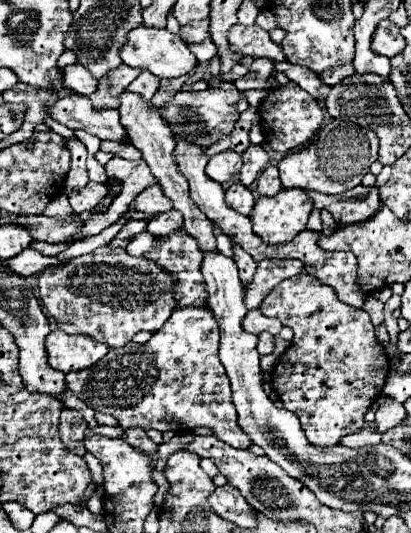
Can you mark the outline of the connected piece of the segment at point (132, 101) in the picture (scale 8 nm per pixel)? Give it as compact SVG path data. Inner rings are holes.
M120 93L120 119L122 125L126 127L126 131L130 131L130 143L142 153L142 159L148 163L152 175L158 179L158 185L162 187L162 193L172 201L172 207L176 211L180 211L184 215L184 229L190 237L194 237L200 245L202 251L216 251L216 237L212 231L212 223L202 215L202 211L198 209L198 205L190 199L188 193L188 183L184 179L184 175L178 173L172 153L174 153L174 135L168 127L168 123L158 115L158 111L150 109L146 101L142 101L140 95L136 93Z

